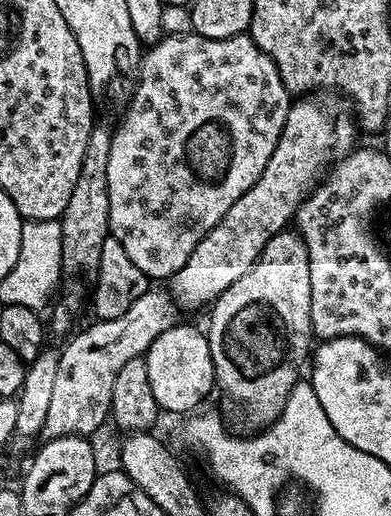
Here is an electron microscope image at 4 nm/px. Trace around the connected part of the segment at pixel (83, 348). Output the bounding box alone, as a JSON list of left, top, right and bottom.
[44,288,178,438]

